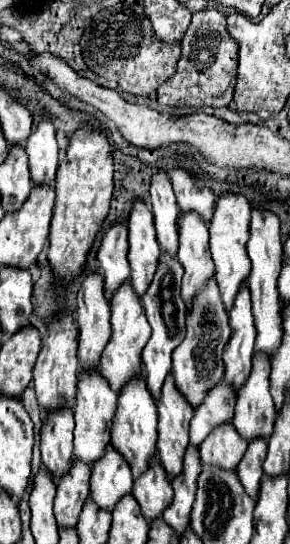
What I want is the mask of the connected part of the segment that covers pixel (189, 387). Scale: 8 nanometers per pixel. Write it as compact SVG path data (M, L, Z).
M215 275L209 279L209 283L197 291L191 303L191 311L185 317L187 335L181 341L181 345L173 351L173 377L177 383L177 389L183 391L187 401L195 407L199 405L207 391L221 381L223 377L223 347L229 341L231 329L229 329L229 315L225 313L225 305L219 295L217 279Z

